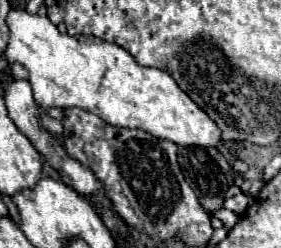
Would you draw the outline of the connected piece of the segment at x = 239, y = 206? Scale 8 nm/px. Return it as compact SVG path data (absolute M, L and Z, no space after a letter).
M237 194L237 196L233 196L233 198L227 198L223 206L225 206L227 210L233 210L233 212L237 212L237 214L243 214L243 212L247 210L247 204L249 204L249 198L247 198L245 194Z

